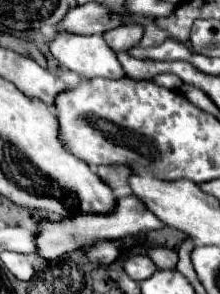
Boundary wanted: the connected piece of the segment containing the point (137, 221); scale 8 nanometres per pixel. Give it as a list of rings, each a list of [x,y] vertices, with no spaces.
[[[127,196],[117,200],[117,210],[113,214],[99,214],[99,216],[77,216],[71,220],[61,220],[61,224],[53,224],[51,220],[43,220],[41,222],[43,230],[37,236],[37,244],[39,244],[39,256],[41,258],[59,258],[71,250],[77,250],[89,242],[97,242],[97,240],[113,240],[113,238],[125,238],[125,236],[135,236],[139,232],[149,232],[149,230],[157,230],[161,228],[161,220],[155,218],[137,198]]]

